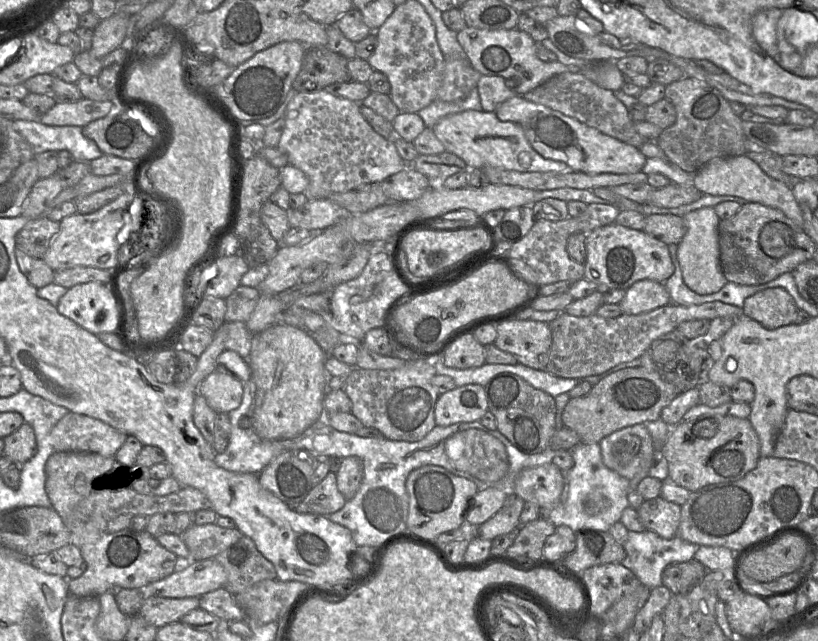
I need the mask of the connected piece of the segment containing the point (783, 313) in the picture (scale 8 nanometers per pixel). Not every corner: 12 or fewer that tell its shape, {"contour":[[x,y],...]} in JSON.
{"contour":[[781,287],[748,297],[742,315],[767,329],[795,322],[799,309]]}

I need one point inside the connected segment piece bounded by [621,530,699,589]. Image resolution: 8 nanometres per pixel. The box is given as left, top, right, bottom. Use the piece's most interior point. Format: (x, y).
(647, 554)

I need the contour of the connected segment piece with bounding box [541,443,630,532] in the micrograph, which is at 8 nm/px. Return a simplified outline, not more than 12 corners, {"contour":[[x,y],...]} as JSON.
{"contour":[[579,443],[551,511],[556,527],[608,531],[629,506],[630,480]]}

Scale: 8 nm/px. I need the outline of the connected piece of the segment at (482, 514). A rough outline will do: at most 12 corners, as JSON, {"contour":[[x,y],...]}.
{"contour":[[489,487],[469,500],[465,522],[482,525],[503,506],[510,491]]}

